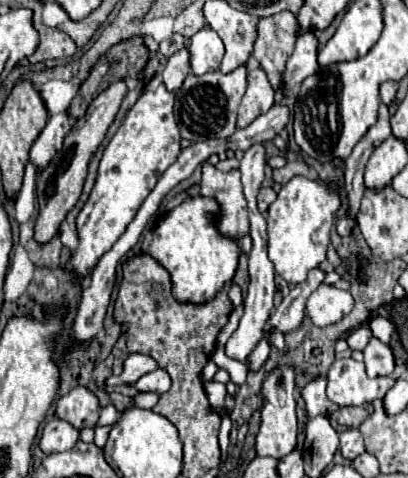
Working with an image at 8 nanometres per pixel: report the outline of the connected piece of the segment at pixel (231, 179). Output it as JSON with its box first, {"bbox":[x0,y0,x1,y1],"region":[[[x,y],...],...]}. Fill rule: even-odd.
{"bbox":[199,162,249,238],"region":[[[205,162],[199,194],[215,198],[219,202],[221,216],[219,216],[217,226],[225,236],[241,238],[243,234],[249,232],[247,198],[243,194],[239,170],[219,172],[215,166]]]}

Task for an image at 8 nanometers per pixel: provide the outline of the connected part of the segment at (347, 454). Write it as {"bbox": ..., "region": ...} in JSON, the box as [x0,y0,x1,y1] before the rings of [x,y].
{"bbox":[341,430,365,460],"region":[[[345,430],[341,434],[341,452],[343,452],[343,458],[347,460],[353,460],[365,452],[363,436],[359,430]]]}

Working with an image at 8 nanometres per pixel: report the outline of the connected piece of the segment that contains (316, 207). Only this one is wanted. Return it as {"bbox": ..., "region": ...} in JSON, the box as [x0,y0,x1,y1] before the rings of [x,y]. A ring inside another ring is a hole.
{"bbox":[267,176,341,284],"region":[[[295,176],[279,190],[277,200],[267,210],[269,258],[275,264],[275,274],[279,274],[289,284],[299,284],[307,278],[309,270],[317,268],[325,260],[329,232],[339,208],[341,198],[337,186],[323,182],[321,178],[309,180]]]}

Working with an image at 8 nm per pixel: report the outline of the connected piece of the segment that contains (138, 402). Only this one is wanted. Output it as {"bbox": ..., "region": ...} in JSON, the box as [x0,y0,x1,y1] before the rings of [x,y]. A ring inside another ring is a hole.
{"bbox":[133,392,159,408],"region":[[[147,392],[147,394],[135,394],[133,396],[133,406],[139,406],[139,408],[153,408],[159,400],[159,394],[153,394],[153,392]]]}

